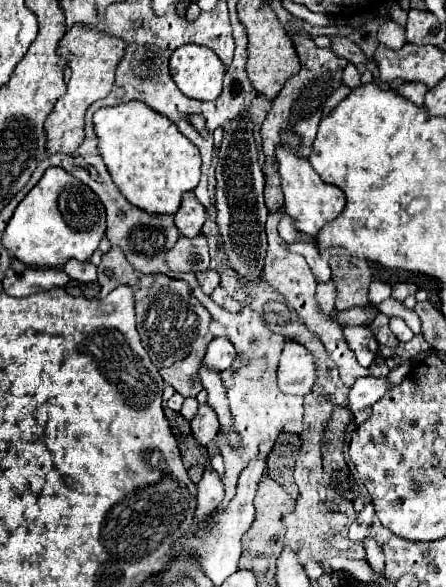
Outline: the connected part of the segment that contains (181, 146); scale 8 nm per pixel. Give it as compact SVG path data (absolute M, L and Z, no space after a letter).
M127 102L97 110L93 116L93 130L99 154L113 182L133 206L151 214L175 214L181 196L199 184L199 150L185 140L173 122L147 108L143 102Z

